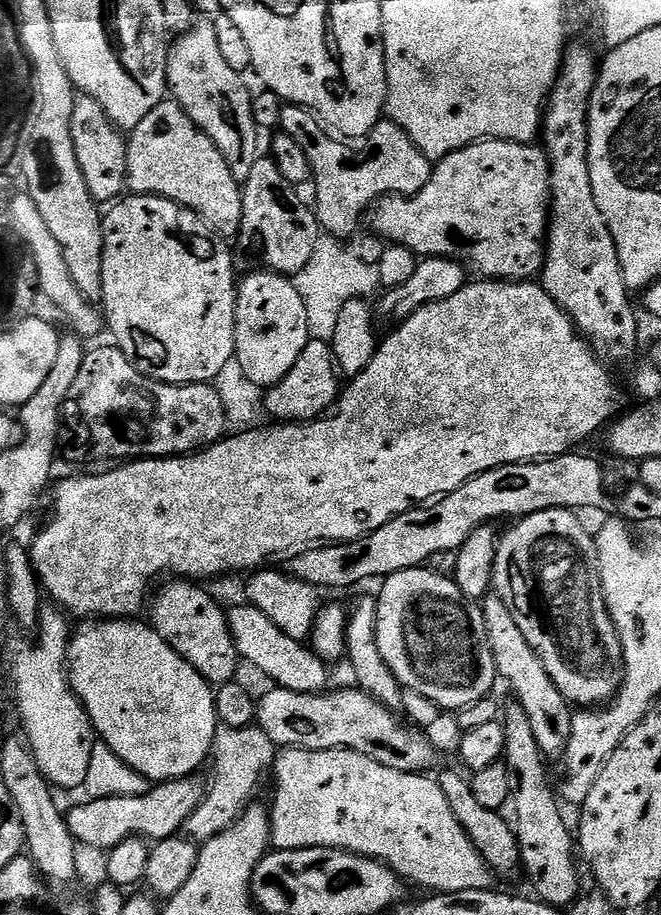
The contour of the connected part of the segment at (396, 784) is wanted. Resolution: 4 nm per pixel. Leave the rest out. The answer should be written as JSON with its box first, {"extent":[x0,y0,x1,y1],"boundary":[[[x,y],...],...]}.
{"extent":[270,748,493,894],"boundary":[[[301,748],[283,749],[275,760],[275,774],[276,793],[270,803],[273,849],[343,848],[358,856],[379,860],[381,864],[394,869],[401,880],[409,885],[429,888],[427,891],[432,894],[488,890],[493,887],[491,869],[459,824],[450,802],[432,776],[382,766],[382,762],[374,762],[374,758],[366,758],[366,754],[358,754],[349,748],[317,752]]]}

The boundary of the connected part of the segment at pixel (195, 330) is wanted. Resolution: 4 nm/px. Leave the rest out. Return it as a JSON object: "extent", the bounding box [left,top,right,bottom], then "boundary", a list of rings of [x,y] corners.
{"extent":[102,194,238,384],"boundary":[[[128,194],[113,203],[104,216],[104,257],[102,258],[102,315],[107,331],[112,331],[115,347],[121,348],[128,359],[144,376],[160,380],[163,384],[207,384],[215,381],[216,375],[234,359],[236,354],[236,293],[238,275],[232,269],[232,256],[223,239],[205,224],[198,213],[183,208],[161,196],[137,196]]]}

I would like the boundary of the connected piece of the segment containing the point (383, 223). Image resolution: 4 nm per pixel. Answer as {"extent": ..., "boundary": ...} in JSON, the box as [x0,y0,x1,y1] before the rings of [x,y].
{"extent":[372,140,552,282],"boundary":[[[480,140],[477,144],[471,144],[470,146],[466,146],[462,150],[458,150],[457,152],[451,152],[445,160],[439,161],[433,167],[432,177],[430,178],[430,182],[426,182],[426,186],[422,186],[422,190],[418,190],[412,196],[385,196],[383,200],[379,201],[375,205],[374,213],[376,212],[376,217],[373,218],[372,224],[377,233],[384,238],[385,241],[391,242],[393,244],[401,244],[404,248],[409,248],[410,251],[416,253],[417,257],[427,258],[430,256],[442,256],[445,258],[455,258],[461,262],[466,262],[467,267],[469,269],[472,268],[479,274],[481,277],[487,278],[489,280],[519,280],[521,282],[528,282],[533,279],[532,276],[541,271],[544,266],[544,241],[548,235],[548,222],[550,219],[550,201],[552,199],[552,166],[548,163],[548,153],[544,151],[543,147],[537,146],[535,143],[530,144],[515,144],[514,142],[510,142],[509,140]]]}

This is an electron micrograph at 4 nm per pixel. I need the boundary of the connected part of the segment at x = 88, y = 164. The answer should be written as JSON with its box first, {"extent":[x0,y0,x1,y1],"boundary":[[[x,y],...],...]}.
{"extent":[72,95,128,206],"boundary":[[[77,95],[72,119],[74,150],[78,154],[78,166],[82,166],[82,178],[86,178],[86,190],[97,205],[108,206],[119,201],[128,188],[128,142],[125,133],[112,123],[93,96]]]}

